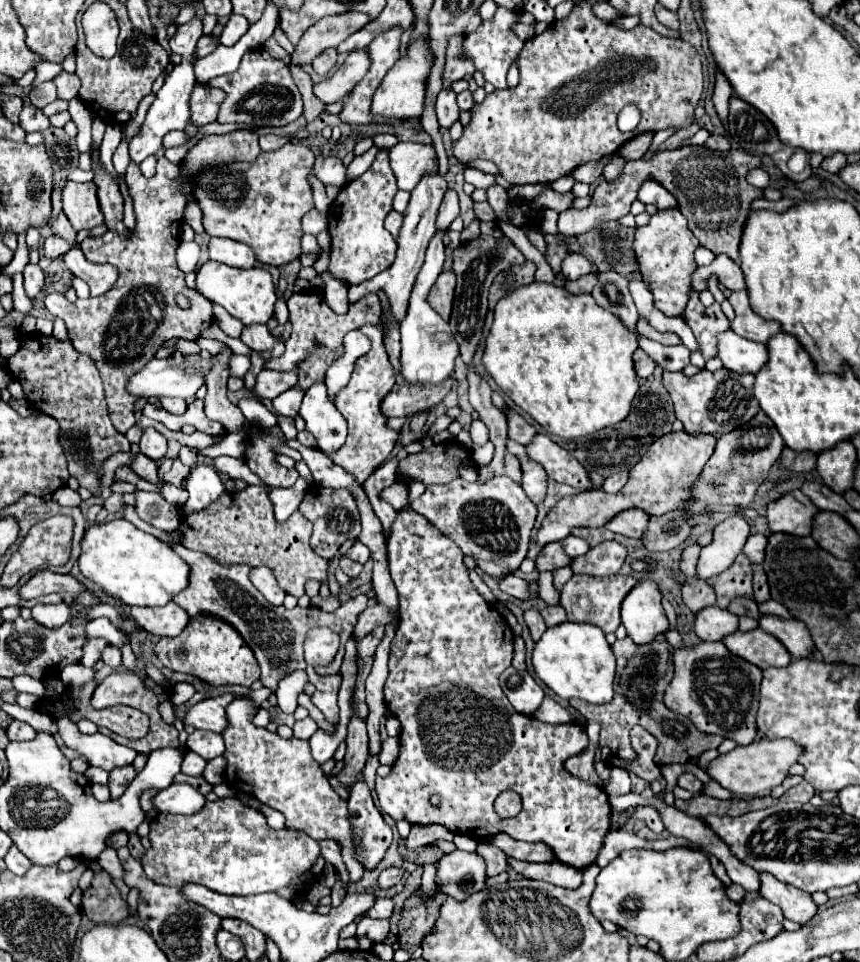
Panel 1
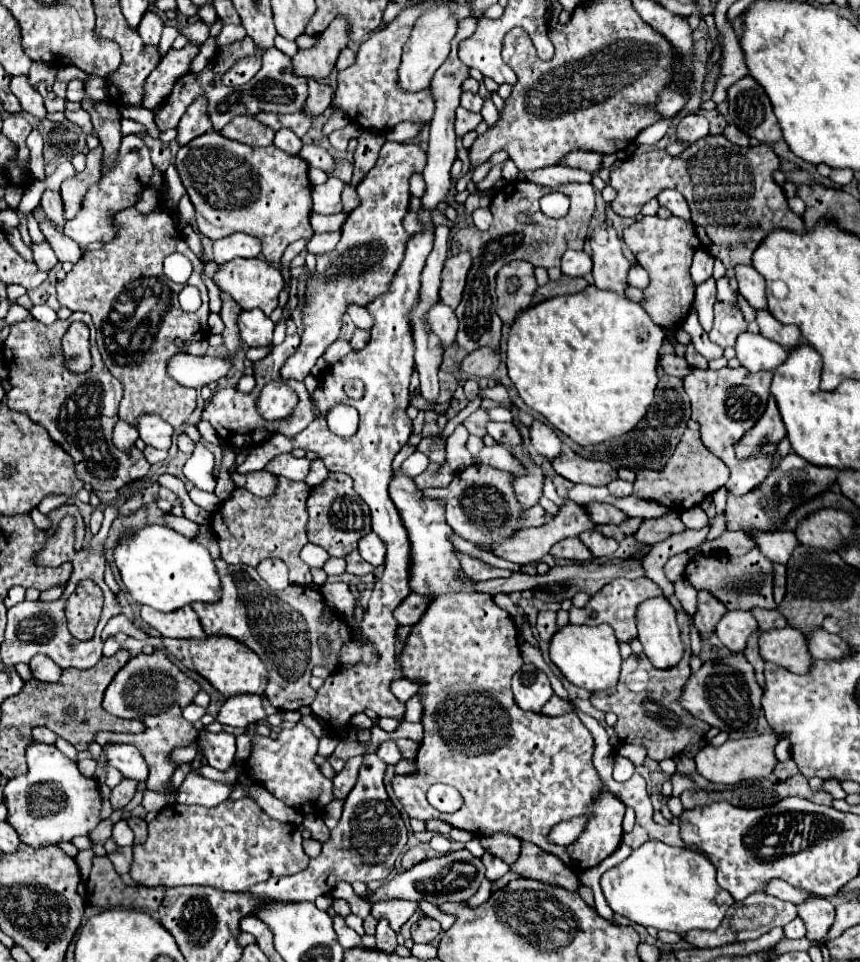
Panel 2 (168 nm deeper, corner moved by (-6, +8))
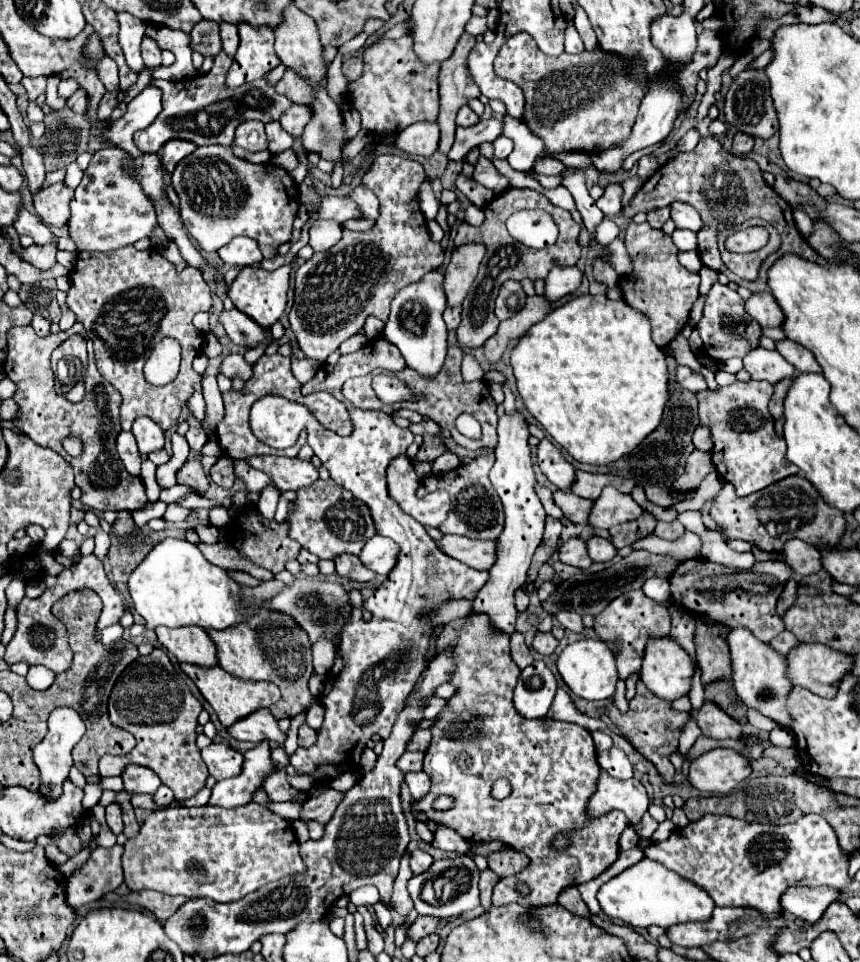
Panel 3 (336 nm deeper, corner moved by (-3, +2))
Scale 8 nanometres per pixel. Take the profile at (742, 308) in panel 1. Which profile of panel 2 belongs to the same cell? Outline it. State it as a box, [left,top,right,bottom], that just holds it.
[756,311,804,349]

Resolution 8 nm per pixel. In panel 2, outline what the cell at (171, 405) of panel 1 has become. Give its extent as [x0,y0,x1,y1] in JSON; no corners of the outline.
[56,165,210,429]

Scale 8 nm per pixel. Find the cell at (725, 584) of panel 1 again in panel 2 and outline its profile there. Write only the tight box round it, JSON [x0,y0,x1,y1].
[684,549,776,611]

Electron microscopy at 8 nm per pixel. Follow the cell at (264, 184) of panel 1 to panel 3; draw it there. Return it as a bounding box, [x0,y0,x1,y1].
[171,145,301,259]

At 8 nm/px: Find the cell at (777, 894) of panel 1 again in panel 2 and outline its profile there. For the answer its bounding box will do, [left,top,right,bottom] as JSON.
[798,895,834,945]

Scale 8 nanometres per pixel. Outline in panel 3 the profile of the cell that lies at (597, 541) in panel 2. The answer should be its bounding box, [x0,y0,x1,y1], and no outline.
[587,537,617,563]

